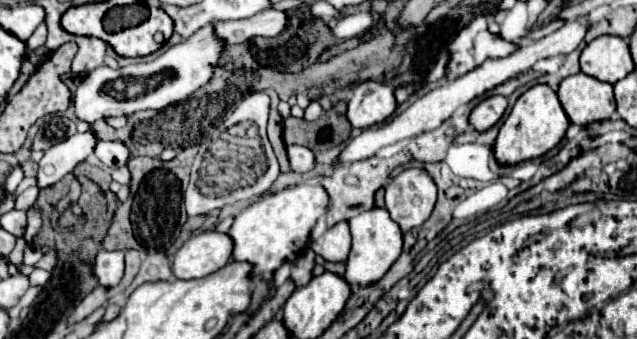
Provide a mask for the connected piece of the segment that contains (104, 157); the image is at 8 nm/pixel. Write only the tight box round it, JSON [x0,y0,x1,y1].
[95,141,129,169]

